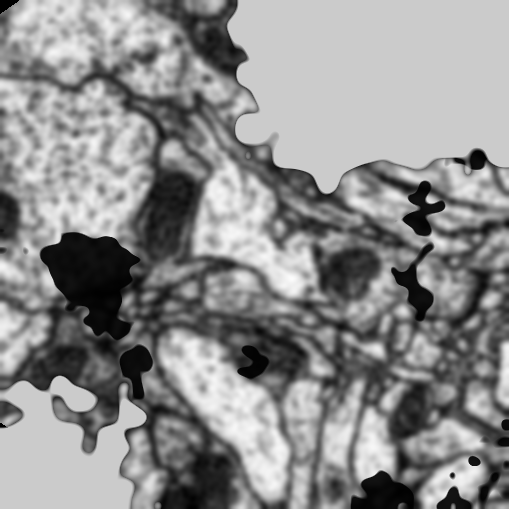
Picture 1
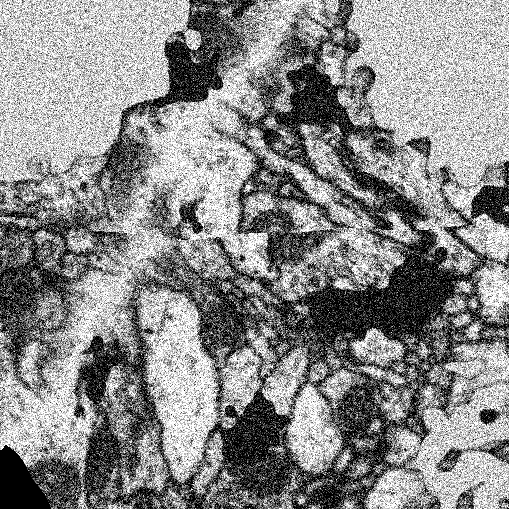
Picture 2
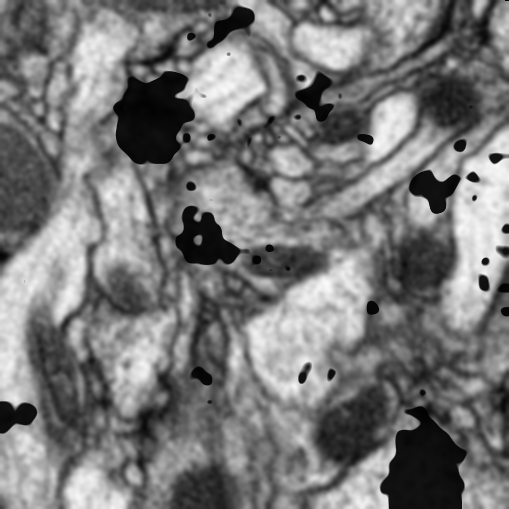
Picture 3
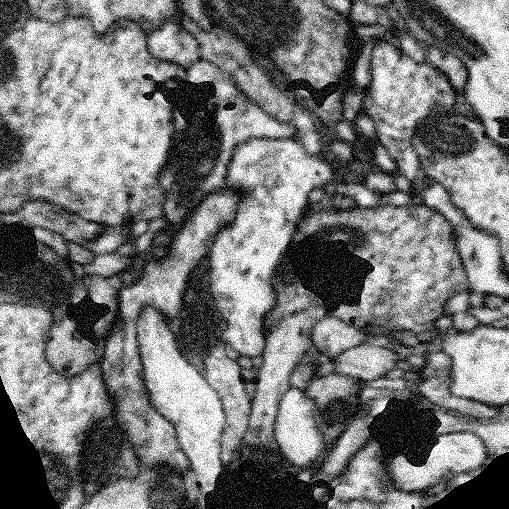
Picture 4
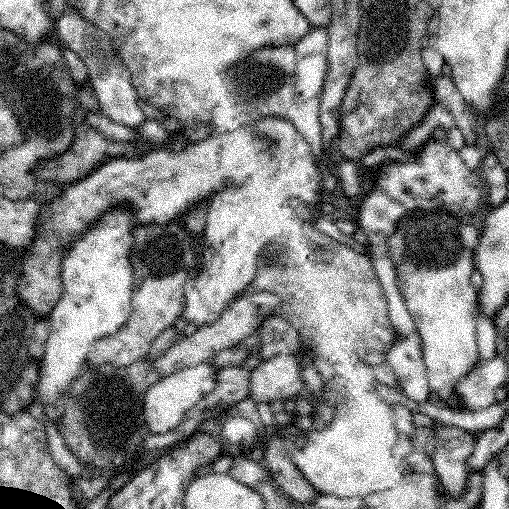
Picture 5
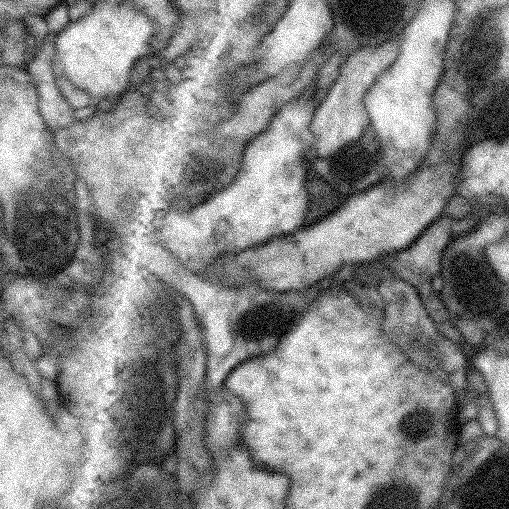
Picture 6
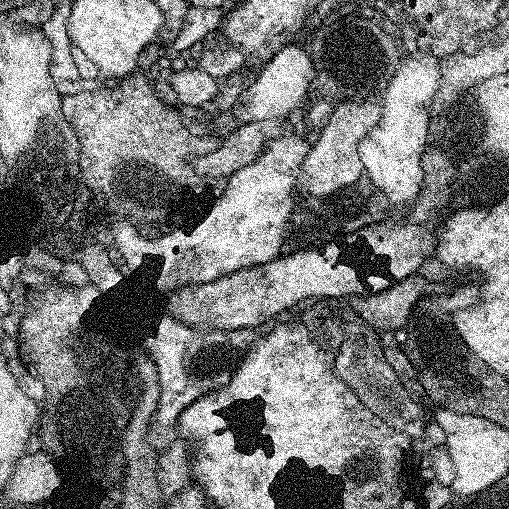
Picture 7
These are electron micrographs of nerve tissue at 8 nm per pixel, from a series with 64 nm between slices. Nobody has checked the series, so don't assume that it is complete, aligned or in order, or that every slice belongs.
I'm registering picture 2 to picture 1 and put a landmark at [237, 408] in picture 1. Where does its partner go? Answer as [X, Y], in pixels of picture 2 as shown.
[183, 374]

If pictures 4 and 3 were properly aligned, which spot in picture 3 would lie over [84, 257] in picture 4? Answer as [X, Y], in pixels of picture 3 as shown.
[483, 406]

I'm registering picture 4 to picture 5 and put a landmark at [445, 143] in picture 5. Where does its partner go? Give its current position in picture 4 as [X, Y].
[393, 59]

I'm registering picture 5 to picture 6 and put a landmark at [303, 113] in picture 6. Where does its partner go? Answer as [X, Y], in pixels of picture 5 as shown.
[192, 318]

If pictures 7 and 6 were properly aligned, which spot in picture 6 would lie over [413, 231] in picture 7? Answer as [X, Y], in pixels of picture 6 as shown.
[427, 176]

